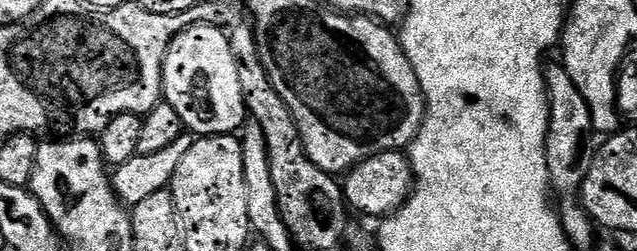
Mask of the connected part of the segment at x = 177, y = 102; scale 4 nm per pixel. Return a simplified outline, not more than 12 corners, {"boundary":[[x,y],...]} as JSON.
{"boundary":[[194,23],[171,41],[164,102],[194,136],[247,122],[229,35]]}

